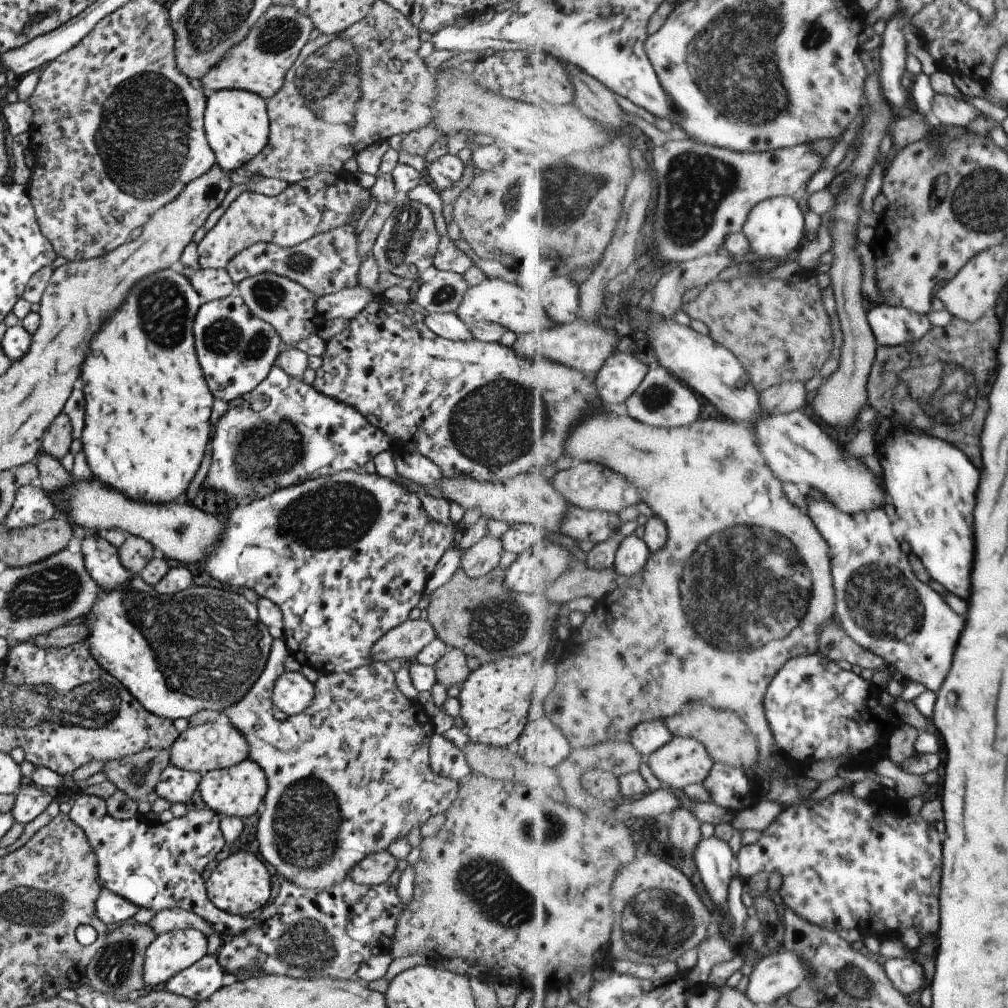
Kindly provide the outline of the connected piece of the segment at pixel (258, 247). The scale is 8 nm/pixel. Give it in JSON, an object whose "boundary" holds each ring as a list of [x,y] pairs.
{"boundary":[[[360,207],[342,227],[319,233],[292,247],[280,247],[273,243],[255,243],[238,252],[224,266],[236,285],[240,280],[259,273],[273,273],[298,282],[306,291],[322,297],[342,288],[357,285],[357,271],[361,260],[357,256],[357,239],[354,228],[363,212]]]}

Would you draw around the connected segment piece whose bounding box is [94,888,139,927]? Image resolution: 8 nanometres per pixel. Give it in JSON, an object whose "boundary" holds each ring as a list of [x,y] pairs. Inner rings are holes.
{"boundary":[[[101,888],[94,901],[97,918],[107,927],[117,922],[131,920],[133,914],[139,909],[138,906],[127,902],[106,888]]]}

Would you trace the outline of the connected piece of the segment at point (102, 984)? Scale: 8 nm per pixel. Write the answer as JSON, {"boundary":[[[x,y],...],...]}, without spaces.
{"boundary":[[[124,923],[107,932],[100,949],[91,957],[86,966],[86,980],[93,989],[124,1001],[131,992],[143,988],[142,966],[147,945],[155,938],[149,925]]]}

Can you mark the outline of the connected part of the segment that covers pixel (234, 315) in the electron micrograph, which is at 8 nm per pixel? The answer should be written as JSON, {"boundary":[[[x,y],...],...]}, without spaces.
{"boundary":[[[235,293],[203,302],[195,313],[191,328],[194,351],[207,388],[213,399],[227,403],[251,392],[267,376],[282,349],[275,329],[254,317]]]}

